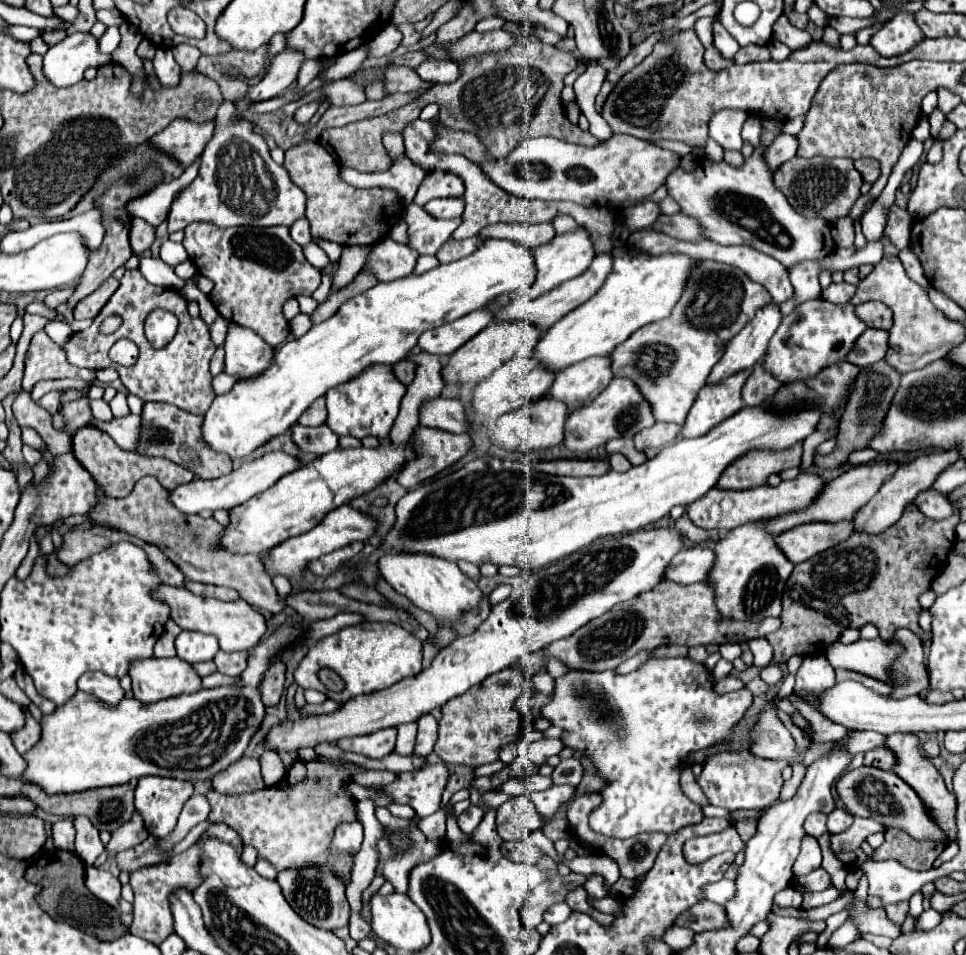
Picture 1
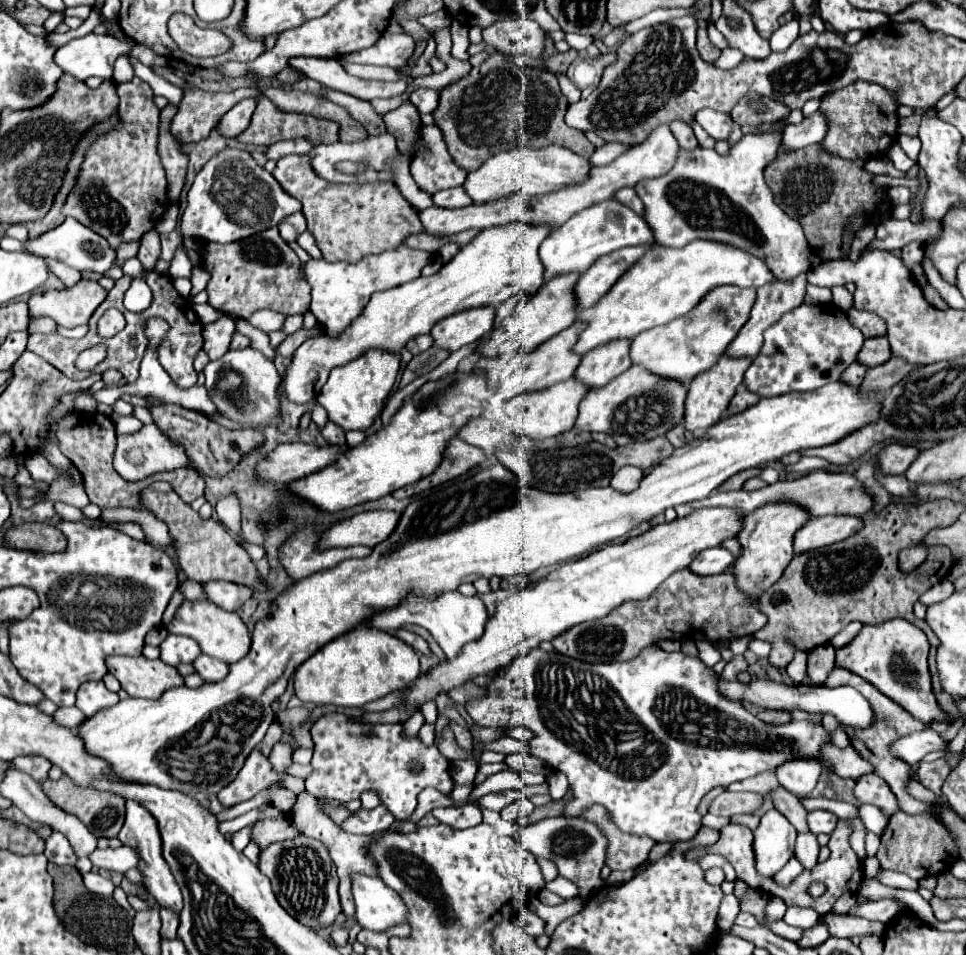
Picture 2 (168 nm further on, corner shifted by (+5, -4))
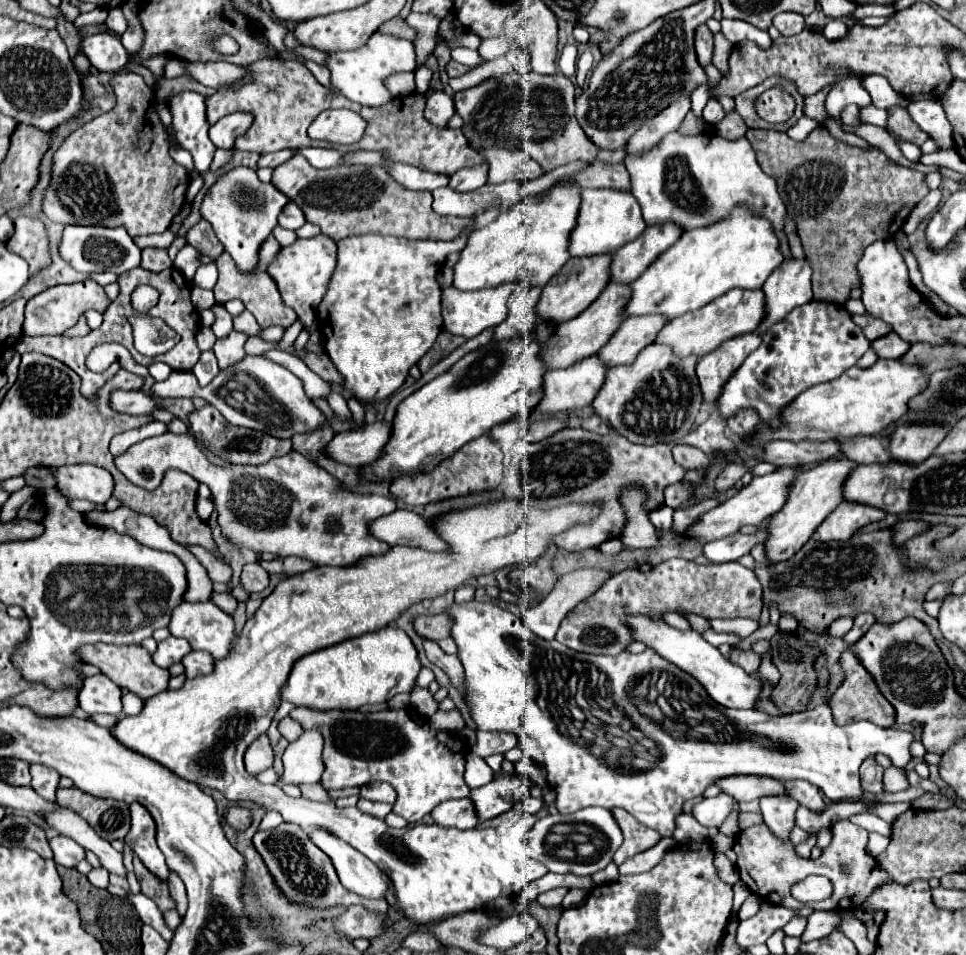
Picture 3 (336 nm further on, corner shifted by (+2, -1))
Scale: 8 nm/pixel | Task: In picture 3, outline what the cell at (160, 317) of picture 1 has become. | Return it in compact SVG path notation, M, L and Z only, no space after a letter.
M154 362L148 369L150 369L150 375L152 375L156 381L164 381L172 372L172 369L166 365L166 363L162 362Z

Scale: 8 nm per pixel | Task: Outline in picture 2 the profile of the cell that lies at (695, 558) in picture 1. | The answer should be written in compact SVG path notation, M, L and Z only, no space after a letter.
M709 548L703 550L691 564L689 570L697 576L713 576L725 572L733 564L733 554L725 548Z

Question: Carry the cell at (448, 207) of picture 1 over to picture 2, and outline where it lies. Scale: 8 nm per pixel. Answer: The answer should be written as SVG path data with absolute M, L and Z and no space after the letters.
M459 186L459 188L449 188L449 190L441 190L441 192L433 194L433 204L439 208L455 210L455 208L463 208L463 206L473 204L473 200L465 194L463 186Z

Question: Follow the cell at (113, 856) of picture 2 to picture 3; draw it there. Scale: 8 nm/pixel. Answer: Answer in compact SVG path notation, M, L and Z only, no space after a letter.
M54 837L50 839L50 847L54 851L54 861L64 867L76 867L84 859L84 847L78 845L70 837Z

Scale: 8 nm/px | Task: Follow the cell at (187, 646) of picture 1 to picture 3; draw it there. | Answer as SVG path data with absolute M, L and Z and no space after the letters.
M168 637L166 641L160 641L158 643L158 649L156 653L152 655L152 661L158 665L158 667L164 667L168 669L172 663L178 663L186 653L190 653L192 647L186 639L178 639L178 637Z

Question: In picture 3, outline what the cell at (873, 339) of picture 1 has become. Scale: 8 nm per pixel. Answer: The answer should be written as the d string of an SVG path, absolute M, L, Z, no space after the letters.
M892 331L892 333L876 339L872 343L872 349L878 353L880 359L900 359L910 349L910 343Z

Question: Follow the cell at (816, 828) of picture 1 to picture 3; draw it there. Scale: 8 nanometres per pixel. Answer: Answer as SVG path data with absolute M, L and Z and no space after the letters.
M728 775L714 781L714 785L720 787L722 793L734 797L738 803L760 799L764 795L780 795L784 791L782 781L762 775Z

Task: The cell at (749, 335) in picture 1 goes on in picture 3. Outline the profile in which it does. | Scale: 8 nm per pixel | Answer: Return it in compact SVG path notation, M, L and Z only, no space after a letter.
M784 259L776 271L766 279L762 291L766 295L766 319L758 333L764 333L770 323L776 323L788 315L794 307L812 301L812 267L808 259Z

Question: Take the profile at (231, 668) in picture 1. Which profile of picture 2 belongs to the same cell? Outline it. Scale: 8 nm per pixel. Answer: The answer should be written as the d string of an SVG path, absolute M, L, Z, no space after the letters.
M201 654L201 658L197 658L197 662L193 662L193 666L205 682L221 682L229 674L229 664L225 664L219 658L205 656L205 654Z

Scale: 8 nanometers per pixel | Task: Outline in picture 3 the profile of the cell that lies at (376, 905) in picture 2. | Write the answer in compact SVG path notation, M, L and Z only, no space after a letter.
M310 827L308 837L332 859L342 885L368 899L382 899L386 891L386 875L360 851L344 843L322 827Z

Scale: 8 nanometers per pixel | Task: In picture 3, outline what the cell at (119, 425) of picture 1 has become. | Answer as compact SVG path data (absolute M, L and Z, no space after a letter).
M164 433L160 437L144 439L142 443L136 443L128 453L114 459L116 467L138 487L144 489L156 489L168 469L180 469L188 475L192 475L198 483L204 483L210 487L212 501L218 513L218 525L222 529L222 535L238 545L248 547L256 553L276 553L280 557L302 557L316 565L332 565L332 567L348 567L352 563L358 563L362 557L374 557L384 555L390 551L392 545L376 539L368 531L368 523L382 515L390 515L398 509L398 503L394 499L382 497L382 495L360 495L354 491L342 489L342 483L330 475L326 469L314 465L304 455L290 451L284 457L270 459L264 465L214 465L208 461L208 457L200 451L192 435L174 435Z

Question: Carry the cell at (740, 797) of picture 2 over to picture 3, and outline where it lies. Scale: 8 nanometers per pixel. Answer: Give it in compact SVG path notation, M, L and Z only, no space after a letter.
M720 793L712 799L702 799L700 803L696 803L692 807L692 815L704 827L720 827L724 823L724 819L728 817L732 805L734 805L734 799Z

